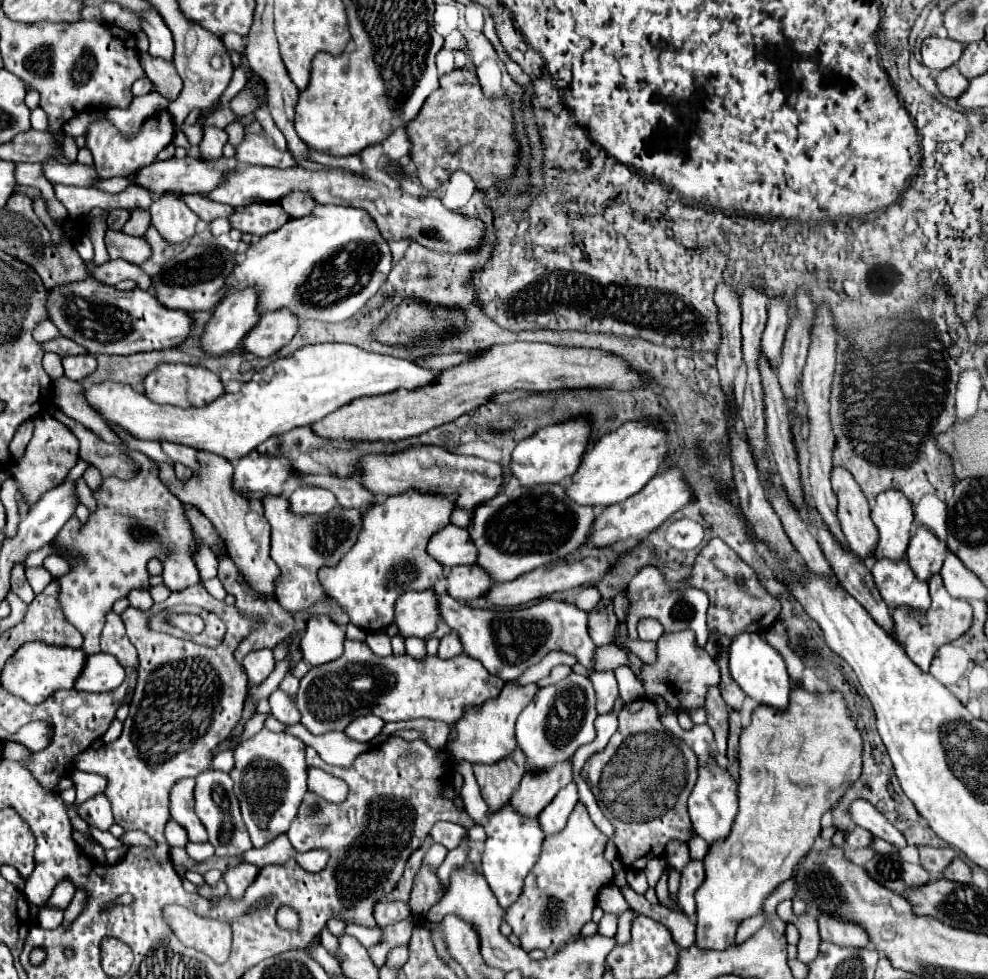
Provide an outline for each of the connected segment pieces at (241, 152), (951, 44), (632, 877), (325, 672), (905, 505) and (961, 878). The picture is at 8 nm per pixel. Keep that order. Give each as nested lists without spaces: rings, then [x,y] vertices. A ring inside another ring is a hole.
[[[250,121],[248,125],[244,125],[244,141],[236,147],[238,161],[250,163],[250,165],[278,167],[282,161],[282,155],[284,153],[264,133],[258,121]]]
[[[928,37],[922,41],[922,63],[930,71],[942,71],[960,59],[960,53],[964,51],[964,45],[954,39],[940,39],[940,37]]]
[[[628,871],[628,875],[626,875],[626,879],[628,879],[628,885],[636,891],[636,893],[644,893],[646,889],[648,889],[648,883],[646,883],[646,875],[644,875],[644,871]]]
[[[344,641],[344,655],[328,665],[312,667],[306,677],[300,681],[300,689],[296,695],[298,709],[302,713],[302,725],[312,735],[322,735],[330,731],[344,731],[350,721],[362,715],[376,715],[382,721],[404,721],[404,719],[438,719],[448,725],[462,719],[464,711],[470,707],[480,707],[484,701],[500,695],[504,681],[500,677],[492,677],[480,661],[472,661],[472,657],[456,655],[452,659],[440,659],[434,655],[426,655],[424,659],[414,659],[410,655],[388,655],[378,657],[370,651],[370,647],[362,641]]]
[[[884,491],[876,497],[872,521],[880,533],[874,559],[898,561],[908,547],[914,511],[910,499],[900,491]]]
[[[958,857],[958,859],[954,859],[954,861],[944,869],[942,877],[944,877],[944,879],[950,879],[950,881],[958,881],[958,883],[970,883],[972,871],[970,871],[970,867]]]

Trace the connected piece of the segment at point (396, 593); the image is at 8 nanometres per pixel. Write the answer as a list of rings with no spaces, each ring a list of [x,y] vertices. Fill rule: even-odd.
[[[408,489],[372,503],[368,511],[362,513],[362,529],[356,545],[338,565],[318,571],[324,591],[340,601],[340,607],[360,629],[368,629],[368,625],[372,631],[390,627],[394,621],[394,603],[402,593],[430,589],[446,575],[444,567],[426,553],[426,545],[436,531],[450,523],[454,507],[454,495],[432,495],[418,489]]]

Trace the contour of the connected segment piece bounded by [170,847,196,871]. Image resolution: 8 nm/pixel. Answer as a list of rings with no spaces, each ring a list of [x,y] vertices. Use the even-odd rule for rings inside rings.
[[[174,847],[174,849],[170,851],[170,855],[172,855],[172,863],[174,863],[176,867],[182,865],[186,871],[188,871],[192,865],[196,865],[196,861],[192,861],[184,849],[176,849],[176,847]]]

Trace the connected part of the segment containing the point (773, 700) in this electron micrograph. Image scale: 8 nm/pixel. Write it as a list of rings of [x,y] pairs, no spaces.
[[[740,633],[732,637],[728,655],[730,655],[728,659],[730,675],[748,697],[776,709],[788,707],[788,695],[790,695],[792,683],[790,683],[790,677],[788,677],[788,671],[780,653],[768,645],[764,633]]]

